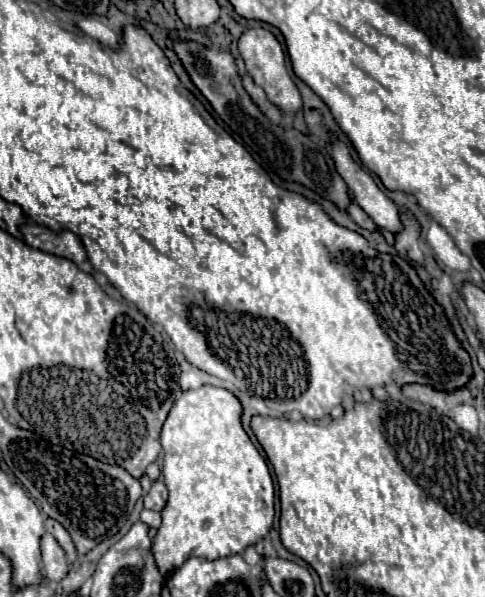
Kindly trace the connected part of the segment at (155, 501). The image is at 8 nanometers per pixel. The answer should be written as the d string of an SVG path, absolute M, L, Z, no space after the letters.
M162 480L152 482L152 490L144 496L144 508L154 510L154 512L162 512L166 502L168 502L168 490L166 490L164 482Z

